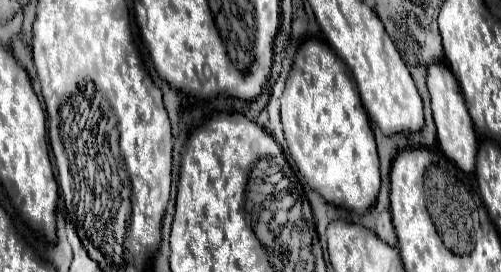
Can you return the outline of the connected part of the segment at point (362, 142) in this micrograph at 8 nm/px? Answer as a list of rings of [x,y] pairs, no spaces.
[[[307,39],[299,47],[281,95],[281,123],[289,153],[313,191],[355,213],[373,207],[381,185],[373,129],[351,73],[323,39]]]

